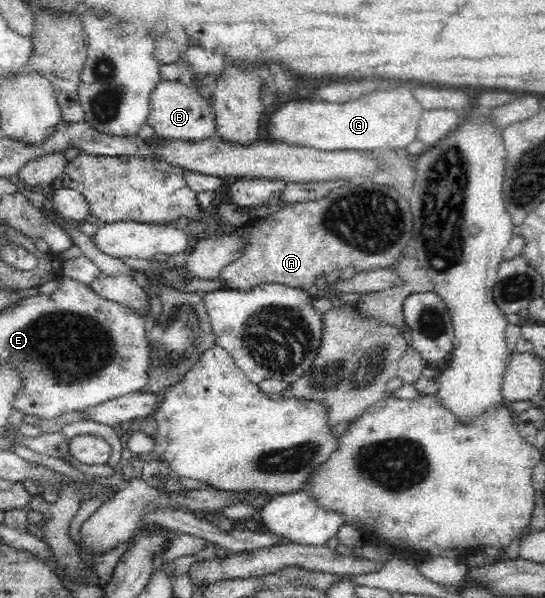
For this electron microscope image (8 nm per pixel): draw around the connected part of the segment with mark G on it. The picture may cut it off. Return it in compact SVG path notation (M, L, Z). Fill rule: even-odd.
M405 83L394 84L392 89L376 90L360 98L345 100L343 103L316 102L288 102L269 116L268 140L282 142L292 147L311 147L318 151L361 151L376 152L384 148L406 151L409 144L417 140L419 123L423 116L423 109Z

